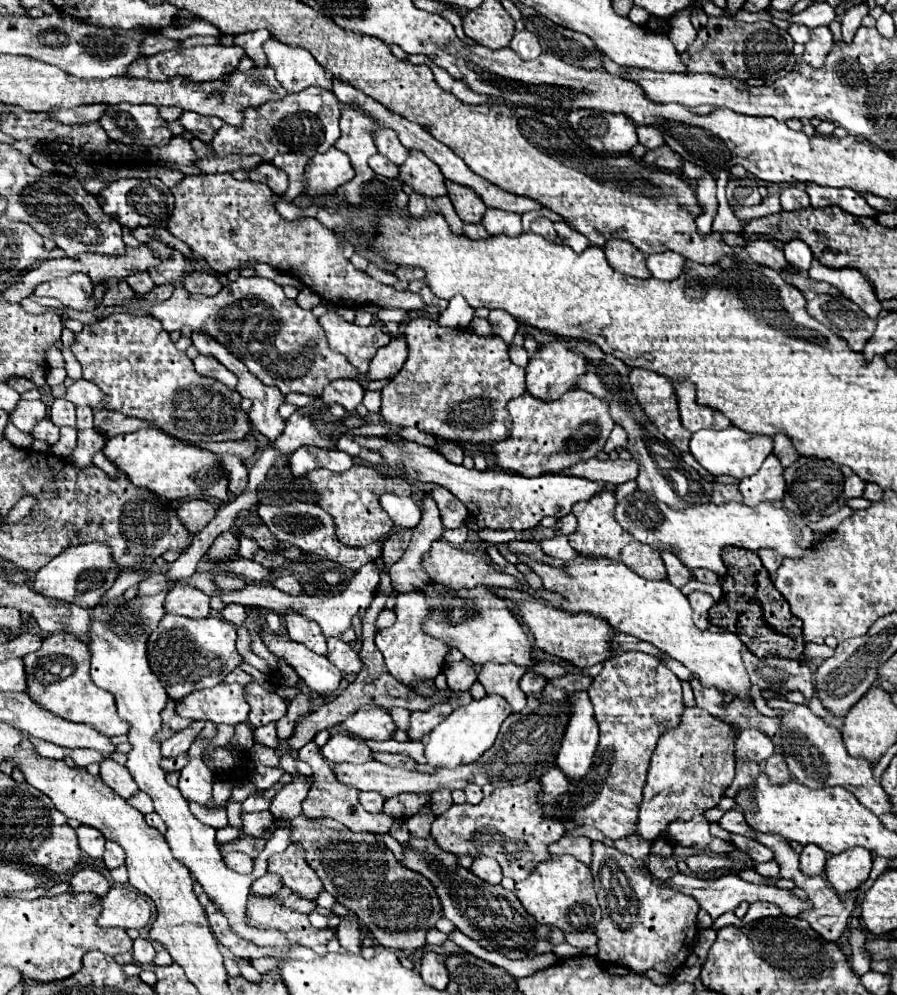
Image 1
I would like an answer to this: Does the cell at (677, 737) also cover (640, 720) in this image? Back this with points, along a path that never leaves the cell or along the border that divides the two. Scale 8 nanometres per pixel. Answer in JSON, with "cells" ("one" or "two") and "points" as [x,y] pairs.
{"cells":"two","points":[[640,808],[653,751],[661,735],[666,730],[676,727],[680,723],[684,706]]}

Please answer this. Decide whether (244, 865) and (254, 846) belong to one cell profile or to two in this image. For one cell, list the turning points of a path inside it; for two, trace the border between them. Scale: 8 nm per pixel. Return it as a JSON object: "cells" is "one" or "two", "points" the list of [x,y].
{"cells":"two","points":[[223,856],[228,855],[231,851],[240,851],[241,853],[246,853],[247,855],[249,855],[250,858],[253,858],[254,860]]}

